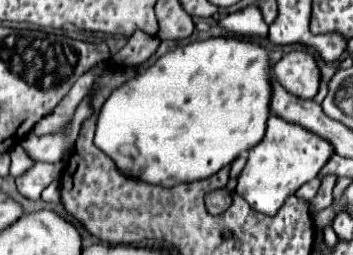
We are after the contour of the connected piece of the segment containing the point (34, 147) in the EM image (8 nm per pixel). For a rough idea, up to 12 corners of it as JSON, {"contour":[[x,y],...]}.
{"contour":[[91,91],[77,107],[65,133],[37,137],[19,145],[33,161],[59,163],[73,149],[81,121],[91,113]]}

